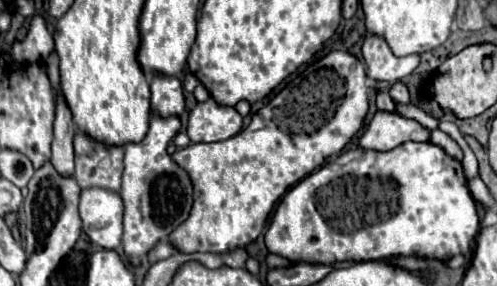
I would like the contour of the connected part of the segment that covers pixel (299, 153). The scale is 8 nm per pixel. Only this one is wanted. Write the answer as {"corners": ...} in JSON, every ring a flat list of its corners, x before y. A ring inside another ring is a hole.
{"corners":[[330,51,320,61,324,67,332,67,346,81,346,95,334,115,326,113,324,119,314,119,314,115,310,115,314,131,294,135,284,133,274,125,272,109,284,95,279,91,252,115,248,127,244,127,238,135,216,143,190,143,172,155,174,163,178,163,190,175,194,187,194,205,188,219,168,235,168,241,180,253,224,253,256,241,268,221,270,211,274,209,274,203,294,183,320,167,330,155,338,155,358,133,368,113,364,65,346,51]]}

